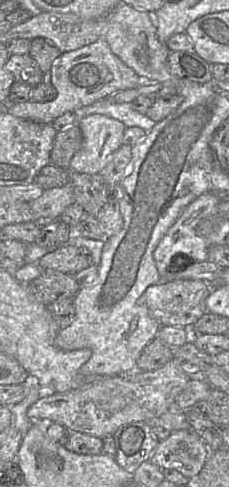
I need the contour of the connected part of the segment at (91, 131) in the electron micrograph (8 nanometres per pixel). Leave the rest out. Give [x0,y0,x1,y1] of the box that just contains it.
[69,114,123,174]

